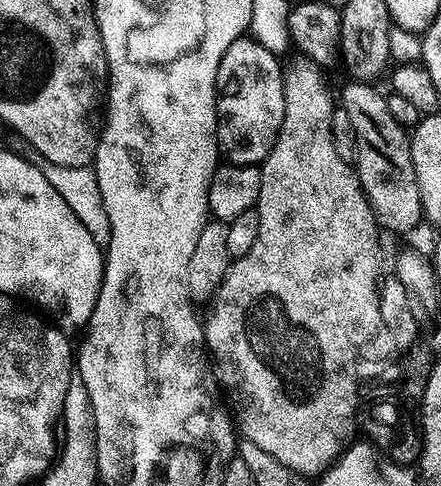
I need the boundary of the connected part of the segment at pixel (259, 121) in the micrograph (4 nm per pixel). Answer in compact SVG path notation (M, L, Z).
M241 37L234 40L230 45L230 49L226 49L226 53L218 65L218 73L216 74L216 141L220 148L221 156L227 162L240 165L259 165L263 163L264 158L270 153L270 149L274 145L282 125L282 117L284 116L284 71L282 66L280 67L281 60L274 53L270 53L270 49L266 49L263 42L257 41L255 43L254 40L248 38Z

